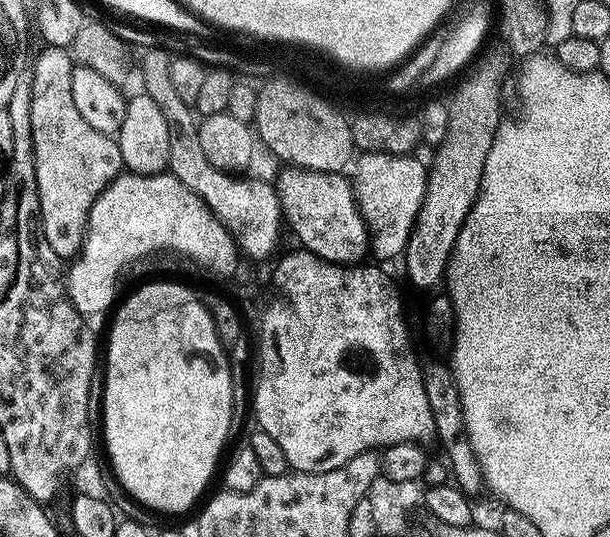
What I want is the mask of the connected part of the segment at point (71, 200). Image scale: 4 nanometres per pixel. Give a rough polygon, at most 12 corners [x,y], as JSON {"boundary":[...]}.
{"boundary":[[65,48],[32,61],[36,209],[63,259],[123,172],[72,99]]}

